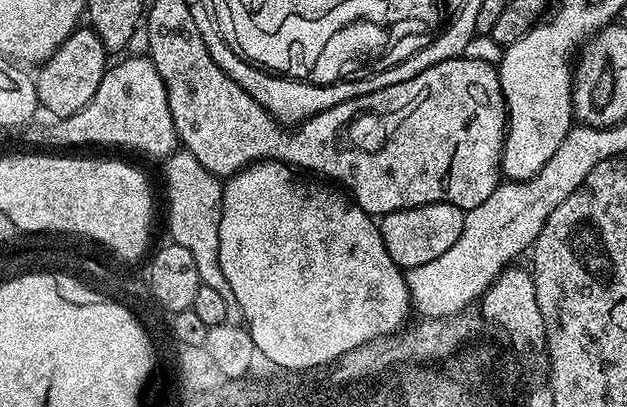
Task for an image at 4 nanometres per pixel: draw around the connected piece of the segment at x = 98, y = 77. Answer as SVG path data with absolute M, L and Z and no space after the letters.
M77 27L67 36L65 43L53 51L48 61L38 66L39 73L34 74L35 90L39 96L40 106L55 116L62 119L73 115L85 108L97 94L101 86L102 77L109 68L109 51L101 43L101 39L90 27Z

